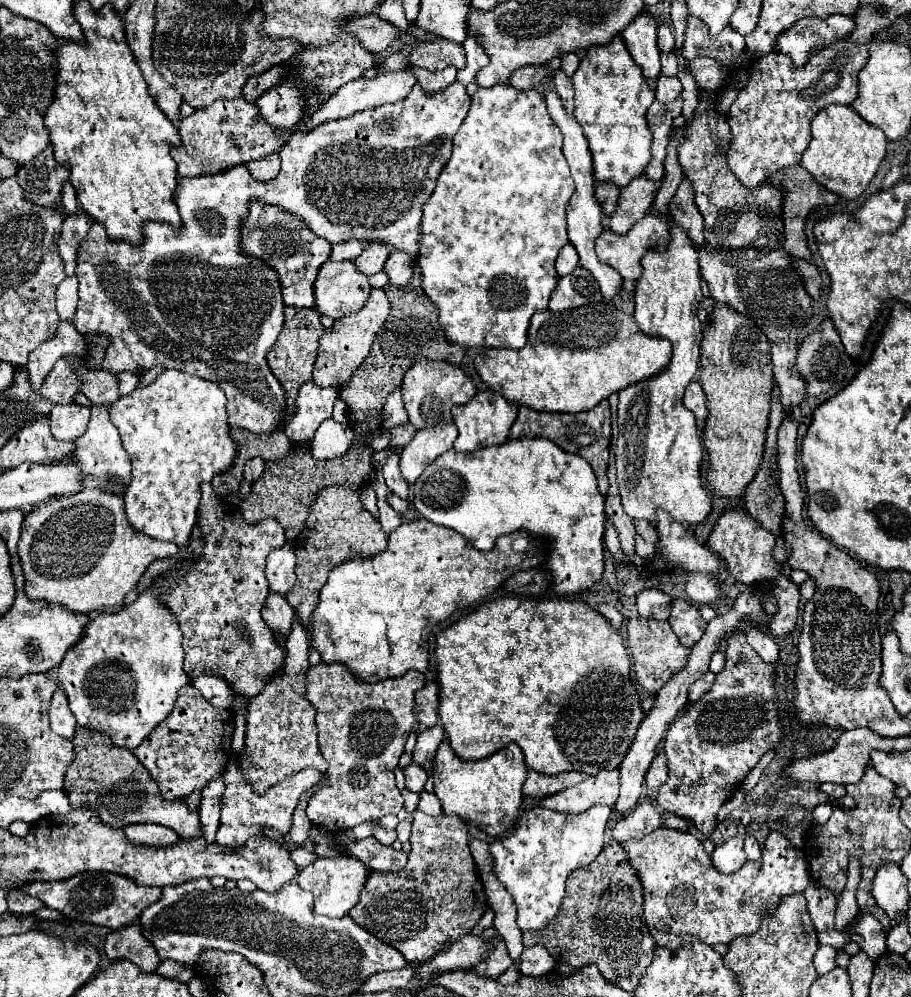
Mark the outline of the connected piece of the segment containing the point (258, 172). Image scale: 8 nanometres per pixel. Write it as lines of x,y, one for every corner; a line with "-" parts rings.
270,154
270,156
264,156
260,160
252,160
252,162
246,162
244,164
250,174
260,180
260,182
268,182
272,178
276,178
276,174
280,172
280,156
278,154

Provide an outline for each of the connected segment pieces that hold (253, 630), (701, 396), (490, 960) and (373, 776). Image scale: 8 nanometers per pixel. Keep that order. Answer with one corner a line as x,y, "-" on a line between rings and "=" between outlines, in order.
212,484
204,486
202,500
200,500
200,528
204,532
206,548
200,556
200,562
180,578
170,578
168,586
160,590
160,598
164,604
176,614
180,622
180,630
184,634
184,672
188,678
198,678
202,674
214,674
224,678
230,684
236,684
236,690
244,694
246,698
252,698
264,690
268,676
282,666
284,652
276,646
276,640
272,638
272,630
268,628
260,616
260,610
264,606
264,600
268,596
268,580
264,576
266,556
270,550
282,546
286,542
282,526
268,518
258,524
246,524
240,510
234,504
228,504
220,498
216,498
=
692,380
686,388
684,394
684,406
690,408
696,416
696,420
706,420
708,410
706,410
706,394
702,390
702,384
698,380
=
500,942
500,946
496,946
496,950
492,950
492,954
488,954
488,958
480,962
480,966
476,966
476,974
490,980
498,980
498,976
506,972
510,964
512,964
512,958
508,956
506,944
=
322,664
308,670
304,698
316,708
318,744
322,756
328,762
328,770
324,772
324,784
308,800
306,814
312,824
326,826
332,834
336,834
340,830
352,830
366,820
378,820
384,814
398,814
402,810
404,800
394,782
394,768
398,766
408,736
418,730
418,722
414,720
412,710
414,692
420,686
424,686
424,674
418,670
410,670
404,676
388,678
376,684
354,680
352,674
348,674
348,670
344,670
344,666
340,664

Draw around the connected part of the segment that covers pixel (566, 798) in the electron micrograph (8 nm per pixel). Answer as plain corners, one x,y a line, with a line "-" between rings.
600,770
596,776
586,778
582,784
556,792
544,800
540,800
540,806
566,812
566,814
582,814
582,810
588,810
596,804
614,806
618,800
618,770

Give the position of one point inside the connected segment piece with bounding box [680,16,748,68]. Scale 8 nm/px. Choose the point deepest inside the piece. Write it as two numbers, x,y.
728,46

